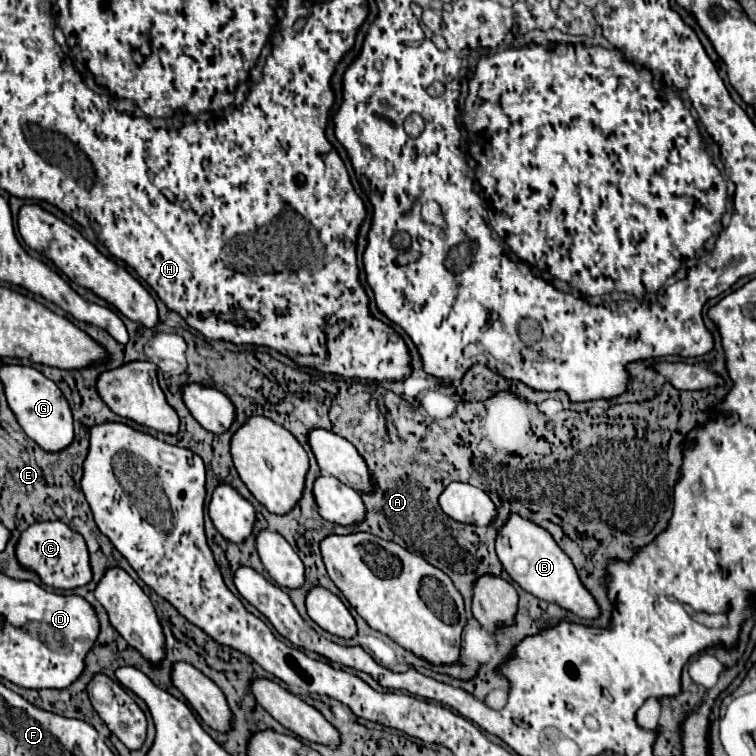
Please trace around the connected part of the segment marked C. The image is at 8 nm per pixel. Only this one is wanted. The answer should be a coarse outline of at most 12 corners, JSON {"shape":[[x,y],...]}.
{"shape":[[62,521],[30,525],[22,567],[62,591],[92,581],[86,541]]}

